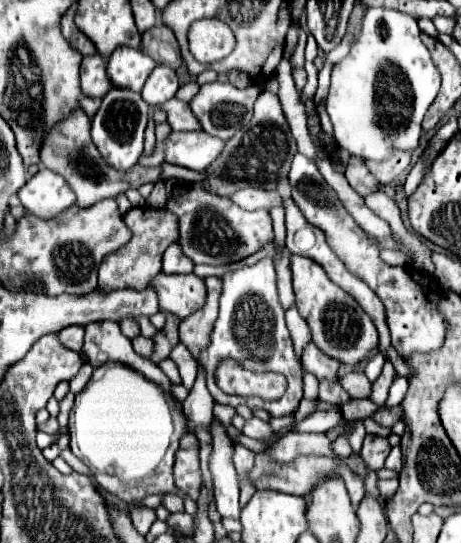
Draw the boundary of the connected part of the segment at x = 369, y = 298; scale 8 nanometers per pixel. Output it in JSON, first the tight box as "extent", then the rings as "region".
{"extent":[285,199,391,355],"region":[[[285,199],[285,211],[287,211],[287,239],[285,239],[285,245],[287,249],[293,253],[293,255],[301,255],[301,257],[309,257],[313,259],[315,263],[319,263],[325,273],[329,275],[329,279],[333,283],[337,283],[341,289],[345,289],[349,295],[353,295],[357,299],[357,303],[371,315],[371,319],[375,321],[375,327],[379,331],[379,351],[385,355],[385,349],[391,345],[391,339],[389,339],[389,329],[387,329],[387,323],[385,323],[385,309],[383,309],[383,303],[379,301],[379,297],[357,277],[353,275],[345,263],[341,263],[341,259],[337,259],[335,251],[329,247],[327,239],[325,239],[325,233],[317,227],[313,227],[311,223],[307,223],[307,219],[303,217],[303,213],[297,209],[297,205],[293,203],[293,199]]]}

